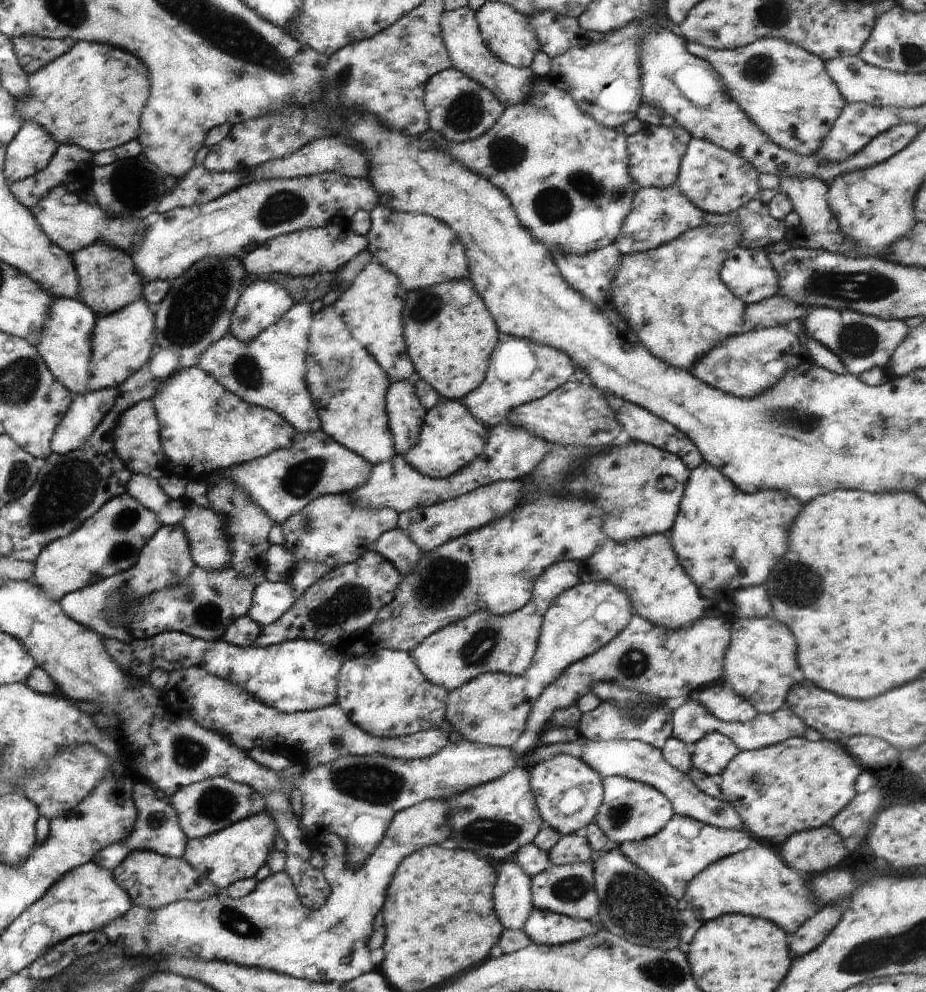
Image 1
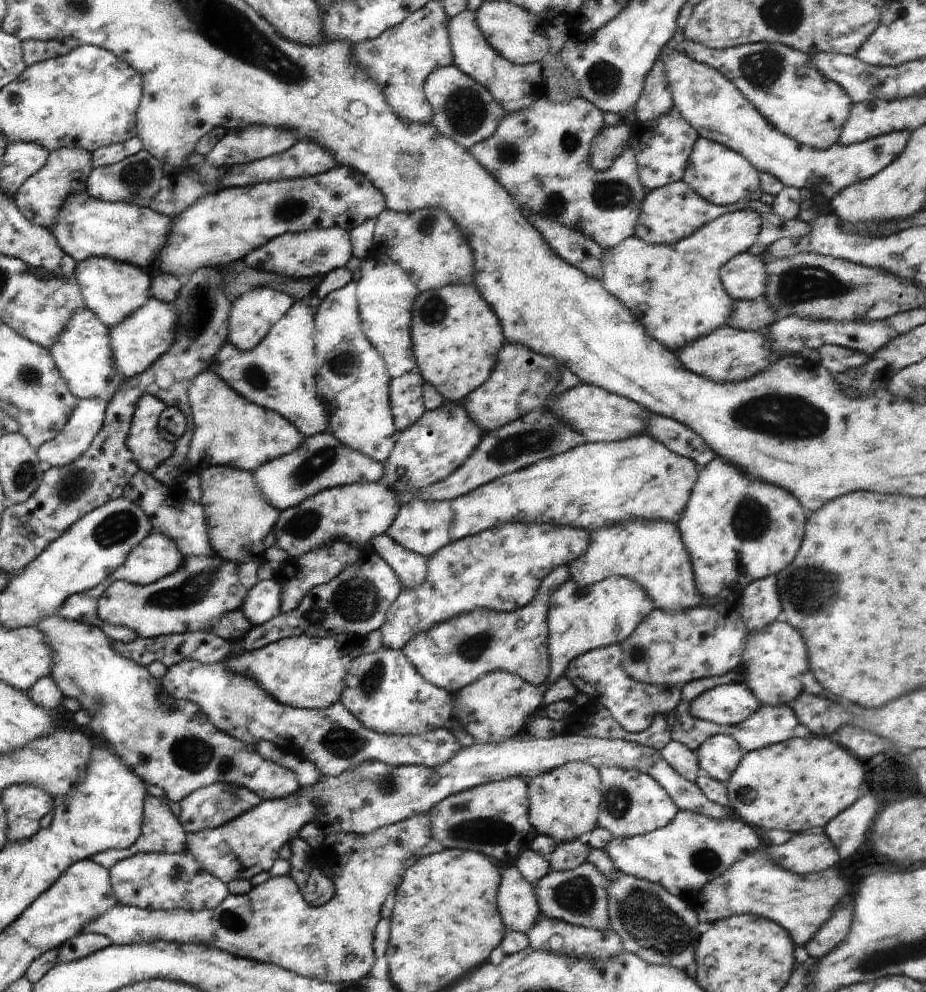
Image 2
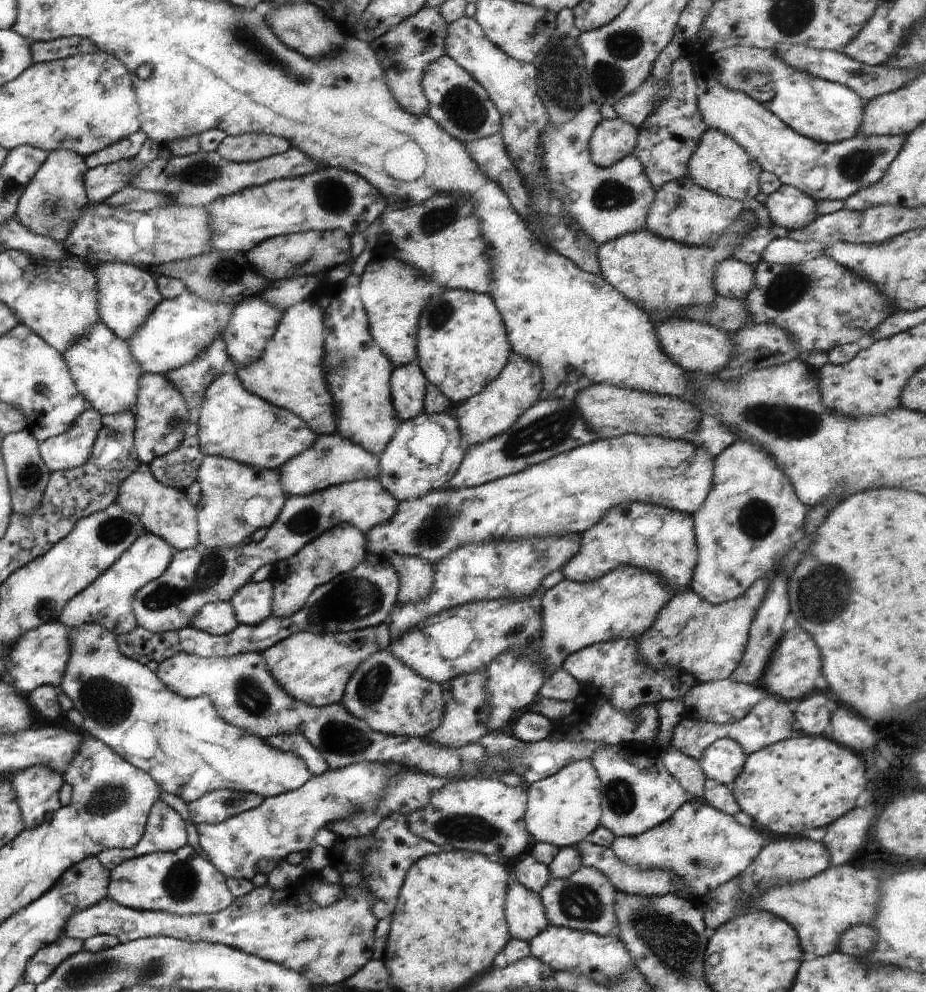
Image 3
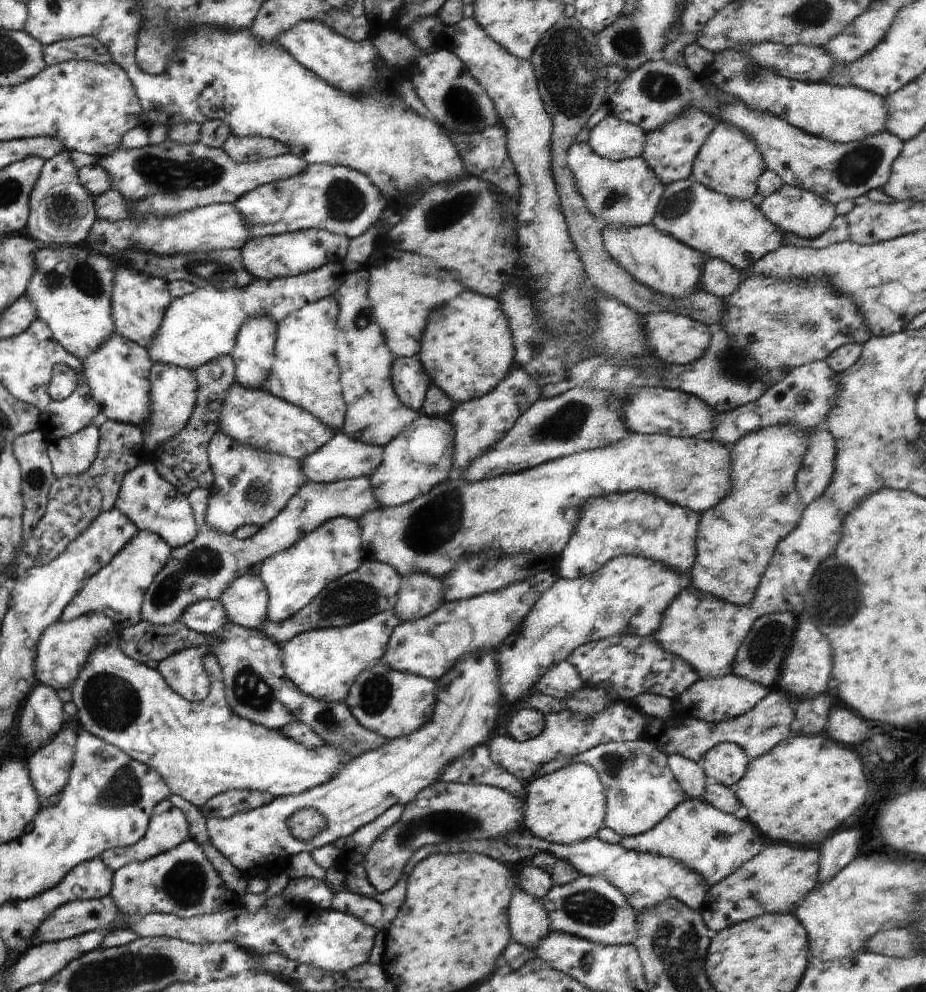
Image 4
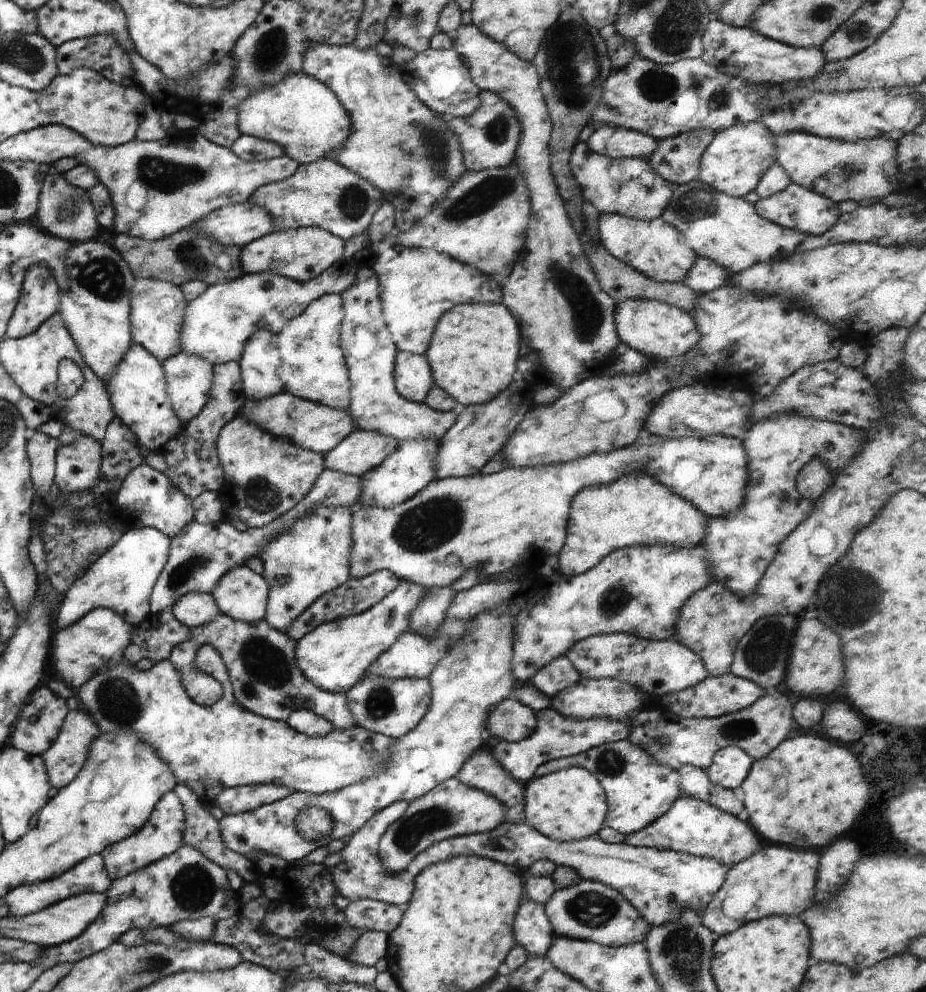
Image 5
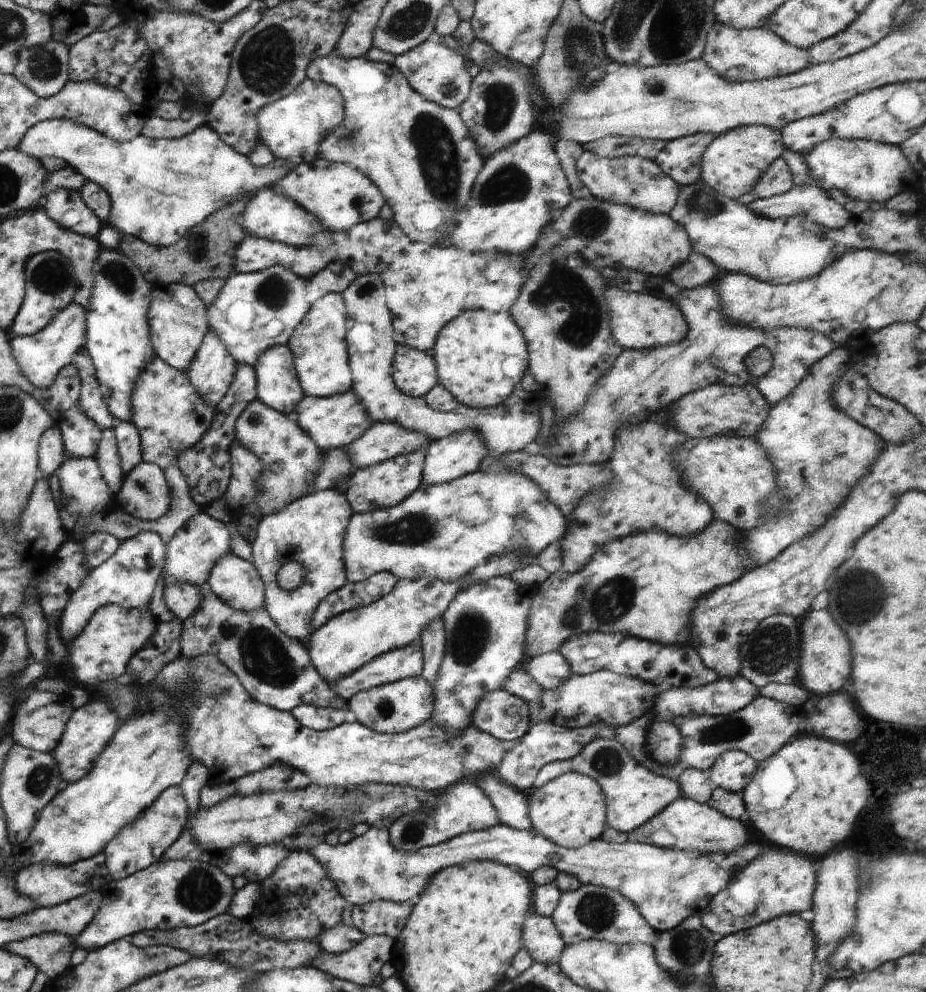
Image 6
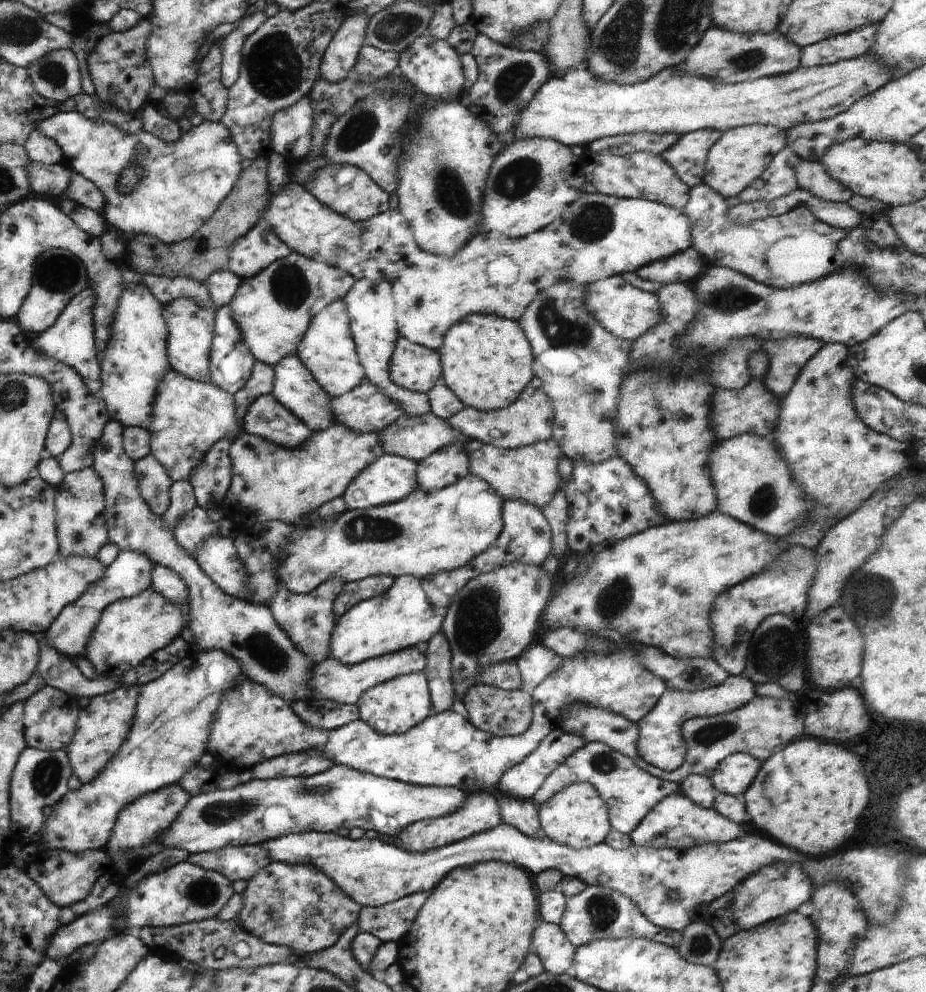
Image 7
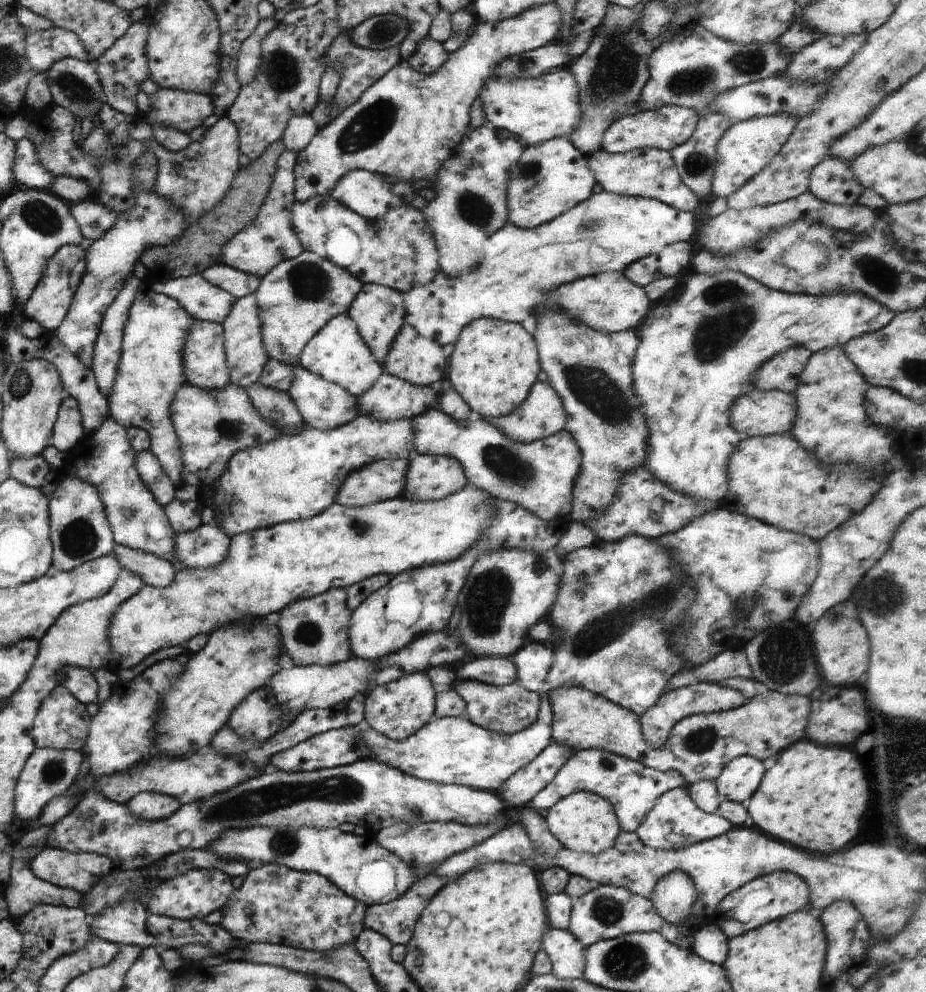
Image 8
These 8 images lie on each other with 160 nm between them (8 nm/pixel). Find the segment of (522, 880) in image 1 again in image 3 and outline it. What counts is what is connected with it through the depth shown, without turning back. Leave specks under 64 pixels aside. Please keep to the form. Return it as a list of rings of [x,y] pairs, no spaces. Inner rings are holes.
[[[520,883],[508,888],[504,912],[509,935],[530,942],[549,925],[540,895]]]

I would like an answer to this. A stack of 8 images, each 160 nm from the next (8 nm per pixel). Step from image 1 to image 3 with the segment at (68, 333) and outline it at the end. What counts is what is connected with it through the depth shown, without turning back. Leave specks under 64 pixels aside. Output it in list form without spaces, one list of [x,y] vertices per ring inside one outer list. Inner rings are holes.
[[[97,322],[86,337],[80,337],[64,352],[63,357],[71,369],[79,393],[101,415],[115,415],[130,410],[135,412],[144,372],[132,354],[127,339],[120,338],[106,324]]]

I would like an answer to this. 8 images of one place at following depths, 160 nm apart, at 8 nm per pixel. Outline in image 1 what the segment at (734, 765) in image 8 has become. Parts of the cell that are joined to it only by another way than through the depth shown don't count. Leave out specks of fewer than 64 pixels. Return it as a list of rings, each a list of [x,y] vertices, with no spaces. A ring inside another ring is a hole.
[[[708,733],[690,745],[693,767],[701,773],[718,779],[726,765],[741,750],[722,733]]]

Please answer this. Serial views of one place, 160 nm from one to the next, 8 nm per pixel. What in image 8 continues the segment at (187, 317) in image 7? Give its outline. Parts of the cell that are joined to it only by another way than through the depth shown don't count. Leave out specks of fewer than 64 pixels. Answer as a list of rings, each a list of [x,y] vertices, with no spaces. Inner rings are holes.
[[[194,319],[194,324],[188,330],[188,336],[184,340],[184,350],[182,350],[182,364],[187,383],[199,388],[206,388],[206,390],[220,390],[220,388],[229,385],[230,378],[228,378],[222,333],[220,323]]]

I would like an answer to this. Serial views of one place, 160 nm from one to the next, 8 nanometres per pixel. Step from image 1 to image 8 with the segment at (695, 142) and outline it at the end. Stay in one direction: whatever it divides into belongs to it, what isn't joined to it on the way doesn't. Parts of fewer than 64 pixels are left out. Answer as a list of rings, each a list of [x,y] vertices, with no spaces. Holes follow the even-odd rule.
[[[792,114],[750,118],[733,124],[716,144],[716,169],[712,172],[712,194],[727,199],[756,177],[781,152],[794,132],[797,120]]]

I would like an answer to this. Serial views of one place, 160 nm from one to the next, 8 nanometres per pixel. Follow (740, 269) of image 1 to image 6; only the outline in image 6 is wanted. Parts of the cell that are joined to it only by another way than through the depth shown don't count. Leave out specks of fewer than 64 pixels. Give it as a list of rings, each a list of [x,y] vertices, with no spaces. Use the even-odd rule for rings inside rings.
[[[692,252],[680,268],[676,268],[669,278],[680,289],[692,290],[706,286],[709,282],[714,282],[714,276],[719,273],[719,269],[702,254]]]

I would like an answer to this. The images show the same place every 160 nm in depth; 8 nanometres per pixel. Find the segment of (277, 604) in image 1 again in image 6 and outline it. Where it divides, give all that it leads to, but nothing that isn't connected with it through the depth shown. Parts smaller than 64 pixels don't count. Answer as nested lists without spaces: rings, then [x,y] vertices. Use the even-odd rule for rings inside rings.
[[[234,553],[212,566],[207,580],[210,592],[232,610],[252,612],[264,606],[265,583],[253,564]]]

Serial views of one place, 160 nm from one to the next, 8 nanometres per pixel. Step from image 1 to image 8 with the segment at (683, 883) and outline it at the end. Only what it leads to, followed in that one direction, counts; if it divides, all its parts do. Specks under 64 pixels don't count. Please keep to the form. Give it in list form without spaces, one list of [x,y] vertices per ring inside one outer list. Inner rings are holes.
[[[687,786],[679,787],[662,794],[655,806],[646,814],[644,822],[635,831],[644,847],[660,850],[679,850],[726,834],[733,825],[717,813],[700,810],[690,798]]]

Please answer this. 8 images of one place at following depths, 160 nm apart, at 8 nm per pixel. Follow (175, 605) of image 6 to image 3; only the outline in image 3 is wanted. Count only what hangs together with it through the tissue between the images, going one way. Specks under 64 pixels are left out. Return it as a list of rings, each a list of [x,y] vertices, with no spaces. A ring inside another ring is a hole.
[[[228,601],[205,604],[192,624],[211,635],[231,633],[238,625],[232,605]]]

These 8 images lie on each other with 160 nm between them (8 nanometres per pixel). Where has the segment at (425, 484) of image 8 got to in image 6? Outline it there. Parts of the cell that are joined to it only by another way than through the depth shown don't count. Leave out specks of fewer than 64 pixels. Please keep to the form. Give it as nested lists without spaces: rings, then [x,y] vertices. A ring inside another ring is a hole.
[[[462,430],[432,441],[426,449],[423,484],[445,484],[480,471],[488,448],[476,430]]]

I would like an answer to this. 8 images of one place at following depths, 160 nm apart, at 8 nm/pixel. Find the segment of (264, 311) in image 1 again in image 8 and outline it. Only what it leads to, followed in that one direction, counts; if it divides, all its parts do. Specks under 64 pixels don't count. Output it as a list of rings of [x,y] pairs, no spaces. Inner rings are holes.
[[[296,364],[292,370],[292,384],[287,394],[298,408],[305,425],[314,429],[333,430],[348,424],[360,415],[355,395],[352,397],[342,386],[326,382],[324,378],[310,373],[310,370],[306,370],[300,364]]]

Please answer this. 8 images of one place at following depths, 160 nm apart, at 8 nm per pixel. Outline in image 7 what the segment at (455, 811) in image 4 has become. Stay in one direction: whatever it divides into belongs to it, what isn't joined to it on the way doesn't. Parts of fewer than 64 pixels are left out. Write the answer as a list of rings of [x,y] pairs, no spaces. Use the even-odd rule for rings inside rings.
[[[480,791],[468,795],[465,805],[459,811],[443,817],[433,818],[431,821],[416,821],[404,827],[400,834],[398,846],[404,850],[425,853],[426,851],[449,845],[475,834],[490,830],[502,822],[498,801],[490,792]]]

